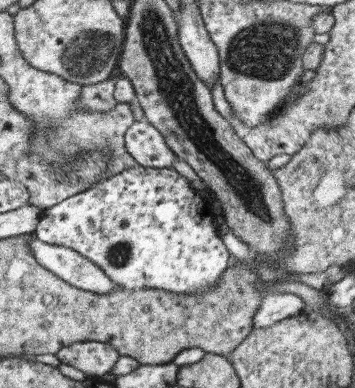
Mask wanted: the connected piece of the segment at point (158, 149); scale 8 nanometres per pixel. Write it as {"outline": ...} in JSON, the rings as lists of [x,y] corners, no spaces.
{"outline":[[[145,119],[133,121],[123,135],[123,144],[132,159],[148,168],[171,168],[175,155],[165,144],[164,137]]]}

